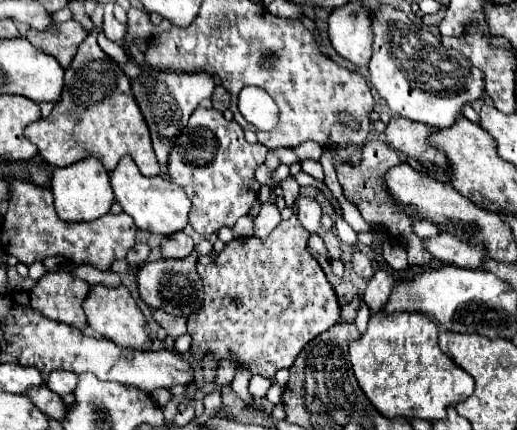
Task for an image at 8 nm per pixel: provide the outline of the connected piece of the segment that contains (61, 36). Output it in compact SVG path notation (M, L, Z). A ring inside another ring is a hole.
M67 21L61 25L55 25L51 29L37 31L37 29L29 29L27 33L27 41L31 41L31 45L47 55L53 55L65 69L71 65L71 59L77 53L77 47L81 45L81 41L87 37L89 33L75 21Z

